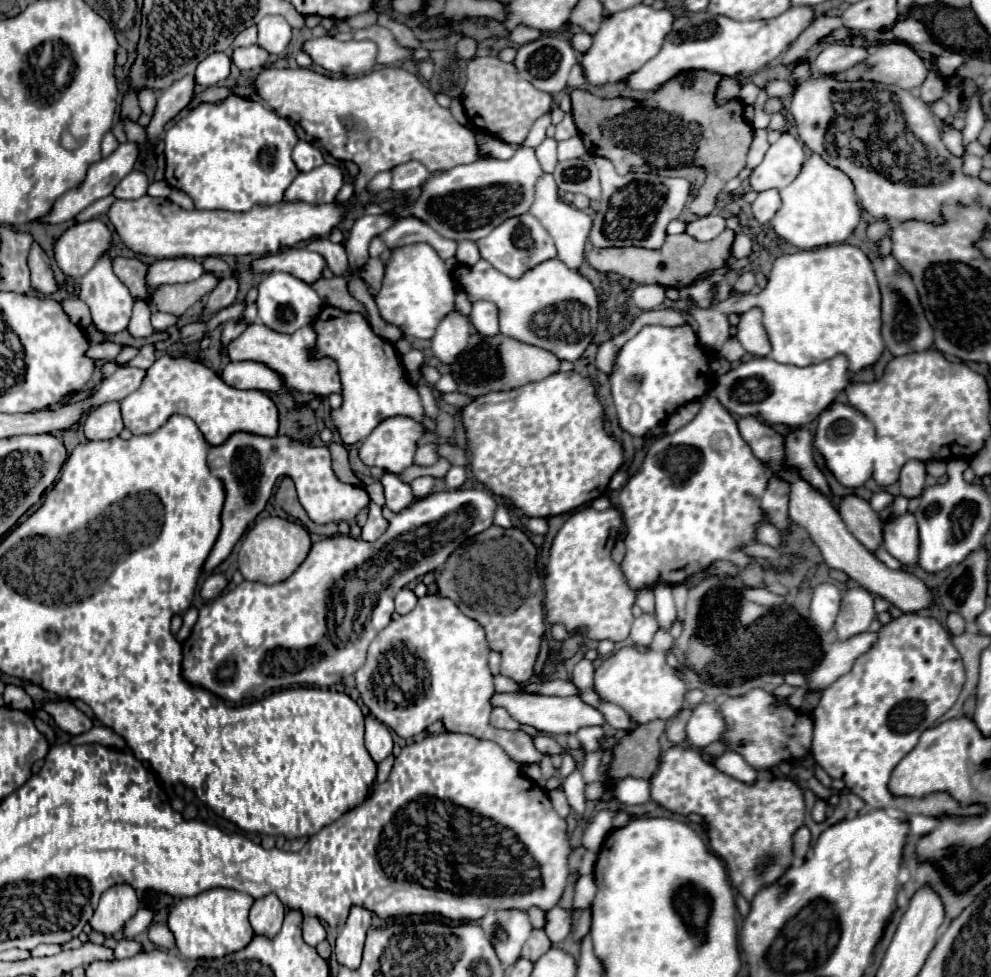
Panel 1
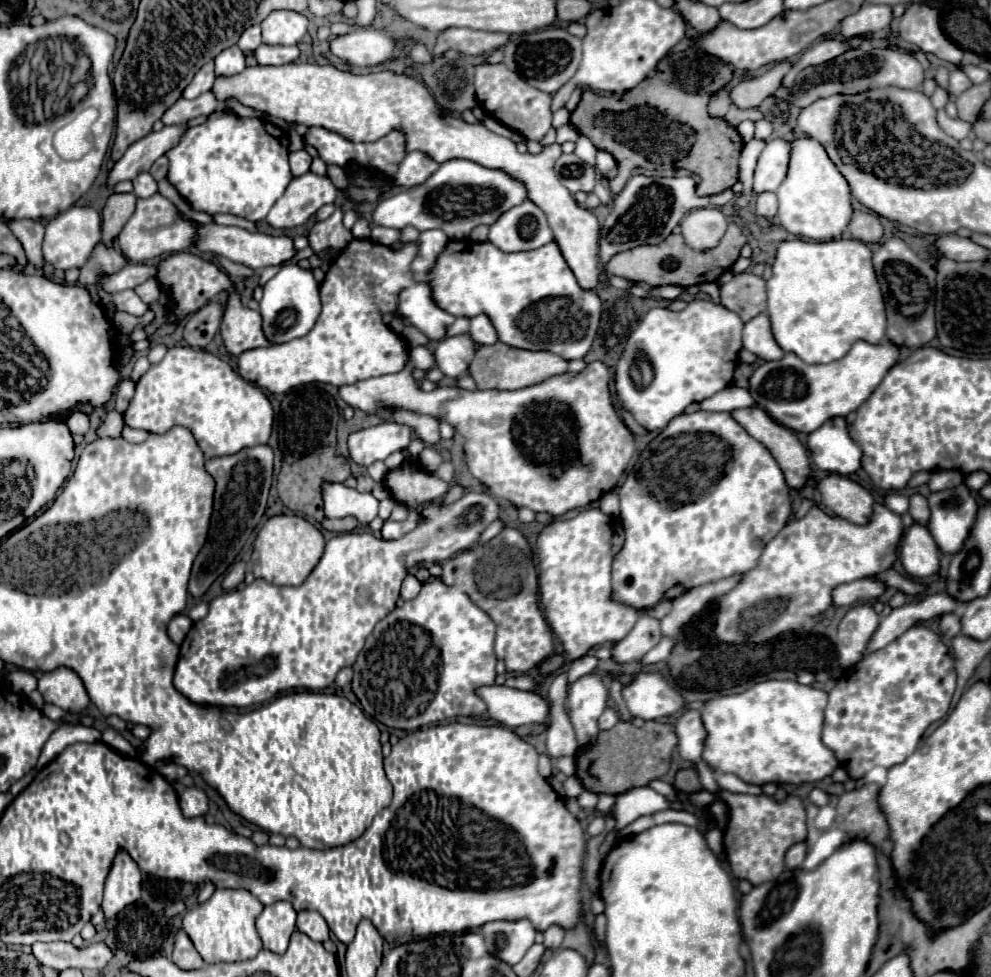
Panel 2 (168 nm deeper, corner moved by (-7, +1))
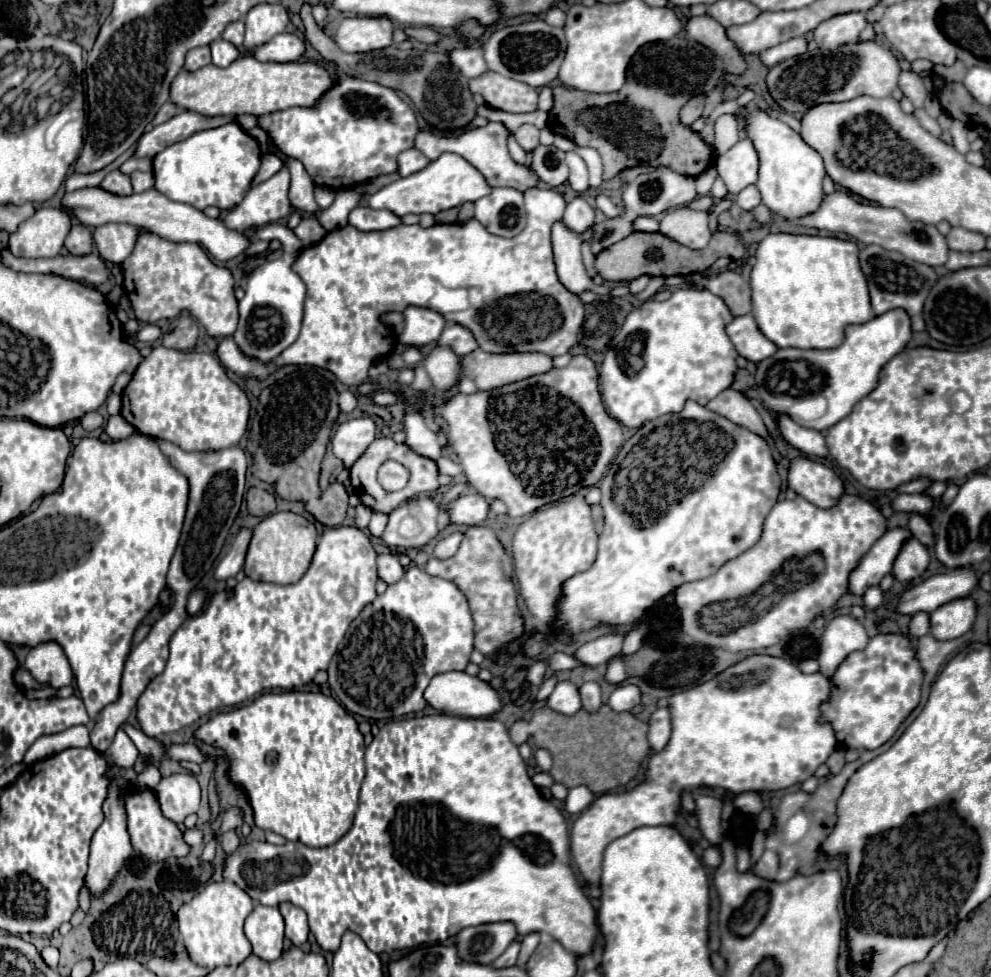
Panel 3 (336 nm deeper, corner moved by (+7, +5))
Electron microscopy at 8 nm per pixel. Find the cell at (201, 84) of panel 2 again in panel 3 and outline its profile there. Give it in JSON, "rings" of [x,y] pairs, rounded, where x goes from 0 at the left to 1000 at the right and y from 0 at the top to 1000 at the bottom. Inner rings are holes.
{"rings":[[[203,47],[203,49],[195,49],[191,55],[189,55],[189,61],[187,61],[187,72],[189,74],[197,74],[205,68],[213,66],[213,53],[211,53],[211,47]]]}

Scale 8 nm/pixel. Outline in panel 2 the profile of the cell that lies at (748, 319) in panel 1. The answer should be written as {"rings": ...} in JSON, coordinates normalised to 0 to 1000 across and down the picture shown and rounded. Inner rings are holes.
{"rings":[[[766,321],[760,328],[756,328],[750,336],[750,356],[766,364],[768,368],[788,368],[790,358],[780,346],[778,330],[774,321]]]}

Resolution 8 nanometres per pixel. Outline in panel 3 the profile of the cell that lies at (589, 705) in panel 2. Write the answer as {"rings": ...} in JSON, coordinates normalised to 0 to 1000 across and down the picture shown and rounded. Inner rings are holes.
{"rings":[[[570,696],[570,698],[564,698],[558,706],[558,710],[552,714],[552,723],[558,725],[560,729],[564,731],[570,731],[570,733],[578,733],[586,727],[586,710],[584,710],[584,704]]]}

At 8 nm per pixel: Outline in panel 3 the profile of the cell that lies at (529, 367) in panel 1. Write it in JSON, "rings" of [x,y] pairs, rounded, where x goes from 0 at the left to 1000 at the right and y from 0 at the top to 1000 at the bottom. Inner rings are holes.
{"rings":[[[481,356],[473,364],[465,366],[465,383],[475,387],[483,399],[504,397],[540,383],[554,381],[556,377],[558,368],[546,360],[495,362]]]}

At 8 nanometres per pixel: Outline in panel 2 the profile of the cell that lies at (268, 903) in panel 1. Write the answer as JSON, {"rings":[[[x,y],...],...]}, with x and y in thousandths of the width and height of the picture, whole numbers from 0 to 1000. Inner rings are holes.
{"rings":[[[290,923],[267,927],[259,940],[259,954],[265,962],[265,970],[277,976],[286,976],[290,972],[294,956],[298,954],[298,942],[300,933]]]}

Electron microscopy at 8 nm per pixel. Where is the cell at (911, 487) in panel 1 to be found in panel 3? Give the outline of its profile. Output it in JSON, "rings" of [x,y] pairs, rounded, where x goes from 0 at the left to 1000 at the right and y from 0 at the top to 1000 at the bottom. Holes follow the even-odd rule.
{"rings":[[[917,526],[915,542],[917,542],[925,553],[929,553],[929,557],[933,557],[933,559],[939,559],[939,557],[941,557],[941,540],[937,538],[937,534],[935,534],[931,528],[927,528],[927,526]]]}

